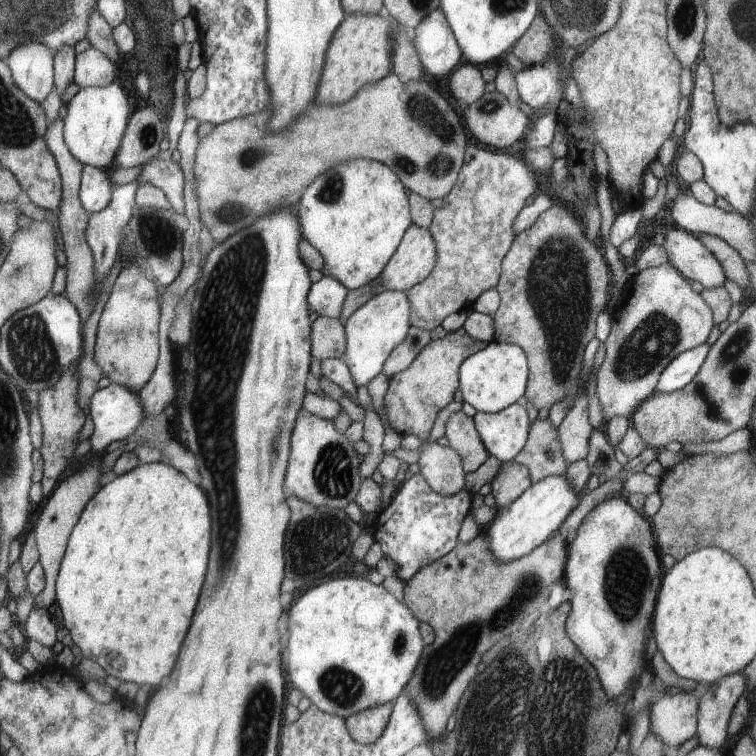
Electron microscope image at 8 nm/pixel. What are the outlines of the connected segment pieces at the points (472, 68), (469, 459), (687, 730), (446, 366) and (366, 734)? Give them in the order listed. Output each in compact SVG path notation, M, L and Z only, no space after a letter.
M462 62L460 68L454 69L450 76L450 88L458 100L464 100L467 105L471 105L485 93L484 86L487 82L480 71L480 67L466 62Z
M458 411L450 416L446 428L449 445L459 452L466 472L480 468L488 460L489 452L474 418L468 418L463 411Z
M689 692L666 693L650 705L650 730L655 732L669 747L678 748L698 732L699 698Z
M464 327L448 332L444 338L432 339L406 370L389 379L385 408L390 426L401 436L414 434L426 442L438 412L454 400L460 364L487 344L469 335Z
M392 701L360 711L346 719L351 737L363 745L375 743L383 736L391 718Z

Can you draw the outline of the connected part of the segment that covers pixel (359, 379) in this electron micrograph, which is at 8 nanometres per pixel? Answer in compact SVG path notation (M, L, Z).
M385 291L374 295L345 321L346 350L343 360L350 369L355 385L366 385L383 372L384 362L407 338L411 330L411 302L405 291Z

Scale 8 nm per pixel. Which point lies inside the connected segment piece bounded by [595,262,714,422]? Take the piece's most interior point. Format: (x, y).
(659, 316)

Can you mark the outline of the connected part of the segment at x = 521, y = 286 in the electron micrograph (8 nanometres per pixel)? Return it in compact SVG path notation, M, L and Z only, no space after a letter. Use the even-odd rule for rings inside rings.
M556 201L551 208L542 212L536 222L520 232L514 240L502 266L502 276L496 287L500 293L501 303L492 315L495 322L496 340L523 347L527 353L530 366L529 382L524 402L532 403L539 410L569 398L571 406L580 394L579 378L582 370L584 348L594 338L596 318L608 302L610 274L604 256L598 252L580 222L564 208L562 202Z

